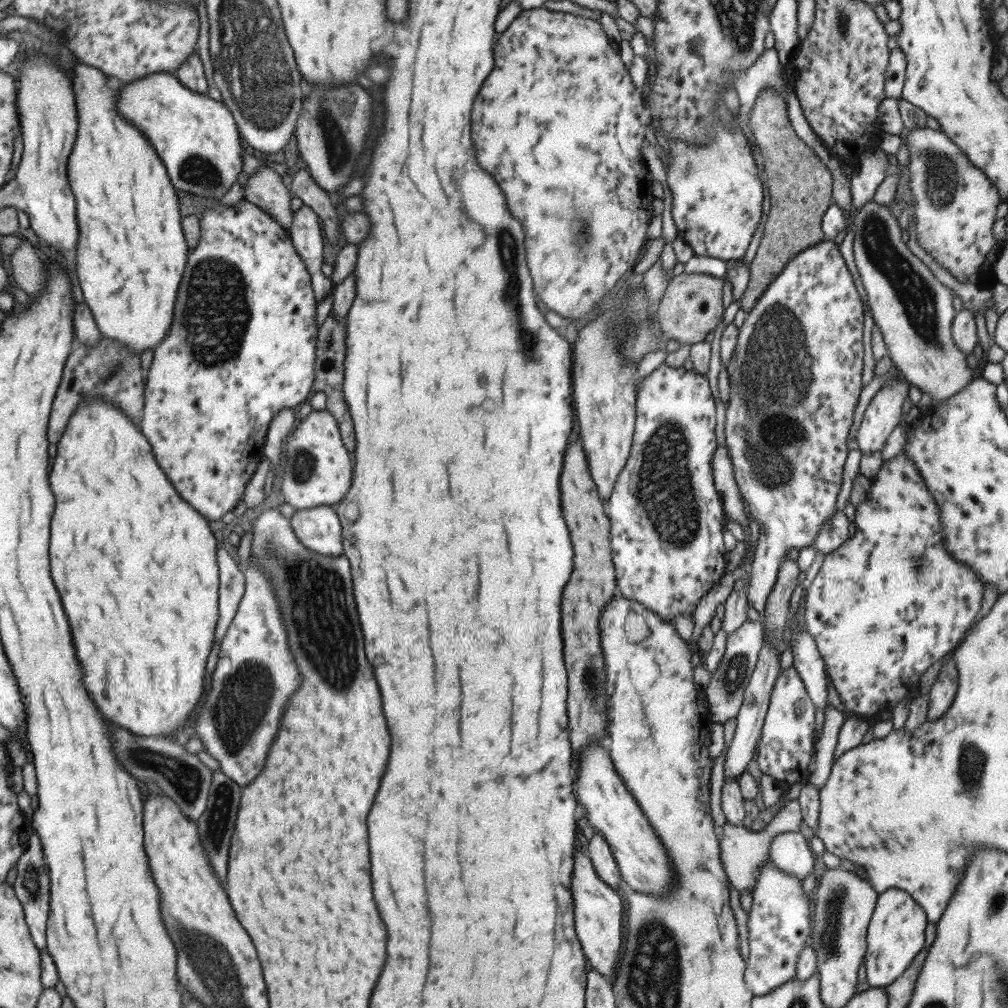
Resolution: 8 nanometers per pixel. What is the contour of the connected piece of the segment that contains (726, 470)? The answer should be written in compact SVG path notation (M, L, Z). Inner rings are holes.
M716 446L715 452L713 452L711 457L711 470L713 486L715 487L715 492L718 493L721 506L724 508L723 512L733 522L740 524L744 532L743 544L748 546L747 551L751 546L749 526L743 513L742 497L734 481L732 464L725 446Z

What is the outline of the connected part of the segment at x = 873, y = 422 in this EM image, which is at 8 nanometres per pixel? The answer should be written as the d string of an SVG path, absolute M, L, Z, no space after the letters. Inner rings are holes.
M901 374L890 376L884 385L871 397L869 404L863 411L856 435L854 436L854 445L861 454L883 449L887 436L897 424L900 424L900 414L902 411L902 402L907 398L909 382L902 378Z

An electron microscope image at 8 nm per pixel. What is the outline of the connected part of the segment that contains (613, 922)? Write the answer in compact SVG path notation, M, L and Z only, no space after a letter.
M580 851L572 854L572 875L570 878L571 900L573 903L574 931L582 948L582 953L589 962L590 968L602 974L612 984L613 967L621 944L621 920L623 902L615 893L615 888L609 888L595 874L589 857Z

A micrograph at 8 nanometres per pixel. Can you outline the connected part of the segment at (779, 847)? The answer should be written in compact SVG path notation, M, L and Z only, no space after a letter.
M802 831L782 832L770 839L768 858L775 868L802 880L812 873L811 848Z

